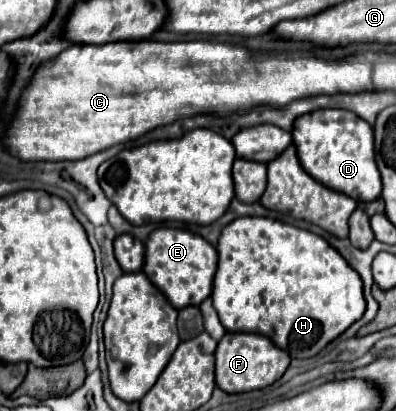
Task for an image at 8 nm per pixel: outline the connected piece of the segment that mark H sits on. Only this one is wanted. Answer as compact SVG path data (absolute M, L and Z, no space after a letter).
M243 216L221 230L217 252L219 266L211 300L215 302L215 310L219 310L225 330L263 334L281 350L289 352L291 358L311 358L319 354L365 312L363 282L359 274L347 266L345 258L337 254L335 248L309 230L301 230L271 218Z

